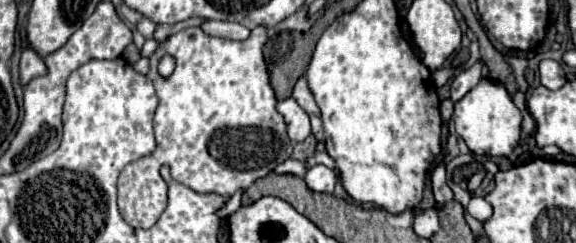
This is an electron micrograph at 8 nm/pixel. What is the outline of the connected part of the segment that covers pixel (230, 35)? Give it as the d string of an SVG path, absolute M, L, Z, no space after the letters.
M209 19L201 25L201 29L203 29L203 33L207 33L211 37L221 37L221 39L247 39L249 37L249 29L239 23Z

